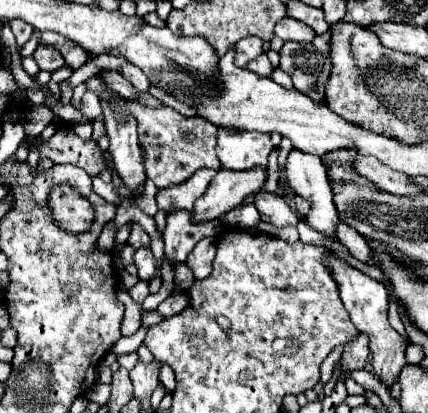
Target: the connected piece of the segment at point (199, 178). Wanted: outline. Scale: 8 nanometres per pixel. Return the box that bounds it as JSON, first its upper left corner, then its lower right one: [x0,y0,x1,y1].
[155,169,215,215]

